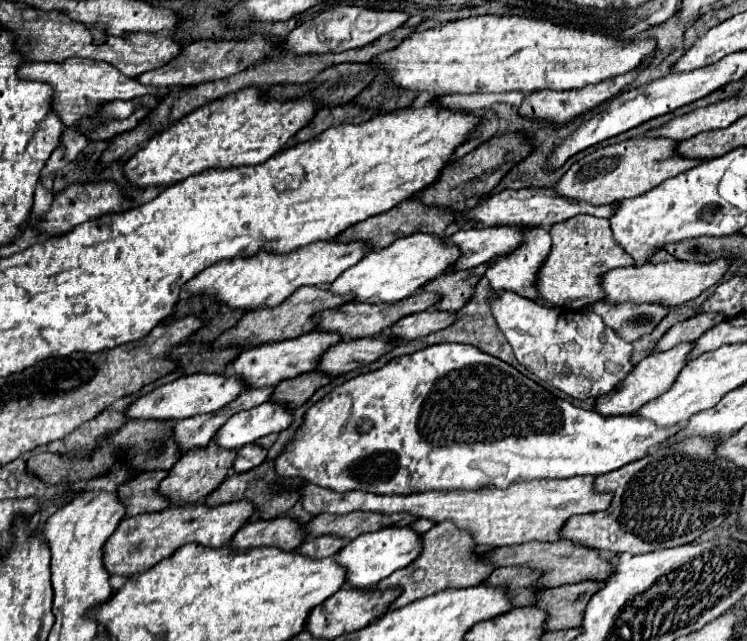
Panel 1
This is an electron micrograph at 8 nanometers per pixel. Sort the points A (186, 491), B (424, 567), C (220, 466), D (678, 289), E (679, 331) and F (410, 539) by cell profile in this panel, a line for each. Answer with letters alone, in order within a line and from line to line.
A C
B
D
E
F

